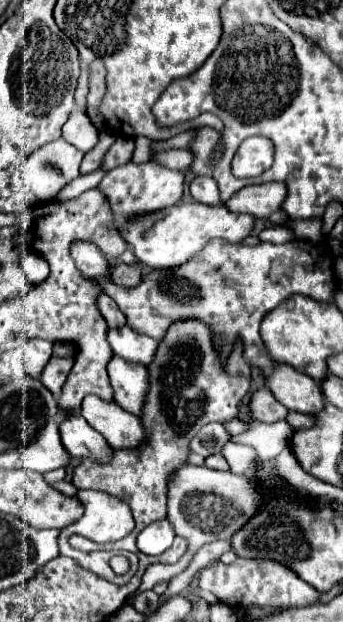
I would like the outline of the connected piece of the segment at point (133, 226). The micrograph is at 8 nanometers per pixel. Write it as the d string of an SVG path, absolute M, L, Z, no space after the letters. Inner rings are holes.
M179 203L163 211L143 215L143 219L131 219L131 223L123 223L121 235L133 247L135 257L141 263L149 265L151 269L167 269L167 267L177 267L187 263L213 237L223 237L229 243L237 243L237 241L241 243L247 235L251 235L253 225L255 225L253 215L233 213L223 203L221 205ZM147 219L153 219L153 223L147 225Z

